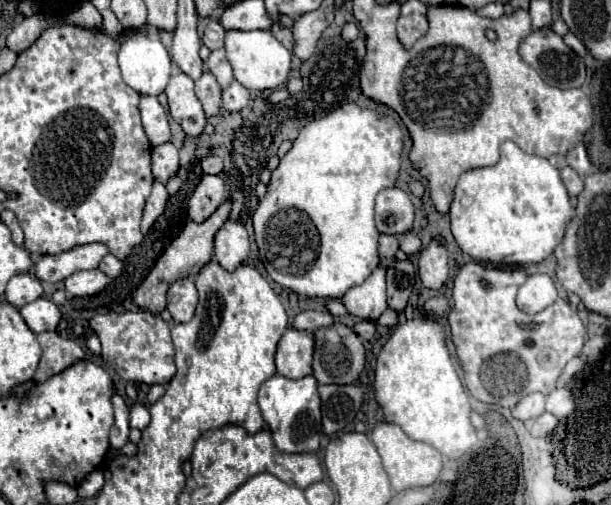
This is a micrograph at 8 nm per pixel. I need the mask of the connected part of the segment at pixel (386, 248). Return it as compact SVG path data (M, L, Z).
M381 235L379 237L379 267L383 269L389 269L395 265L395 253L399 249L399 243L397 243L397 237L391 237L391 235Z

